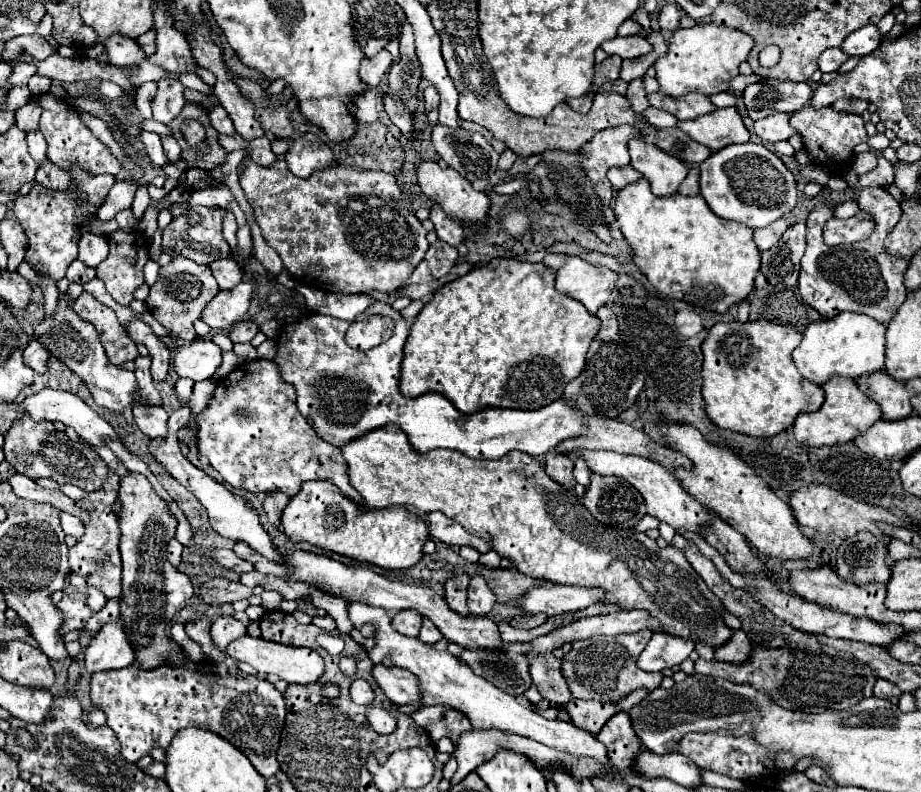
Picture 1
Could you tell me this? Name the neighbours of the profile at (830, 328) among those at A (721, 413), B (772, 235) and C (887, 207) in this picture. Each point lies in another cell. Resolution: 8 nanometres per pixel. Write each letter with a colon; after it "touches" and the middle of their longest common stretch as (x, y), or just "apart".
A: touches (796, 366)
B: apart
C: touches (859, 313)

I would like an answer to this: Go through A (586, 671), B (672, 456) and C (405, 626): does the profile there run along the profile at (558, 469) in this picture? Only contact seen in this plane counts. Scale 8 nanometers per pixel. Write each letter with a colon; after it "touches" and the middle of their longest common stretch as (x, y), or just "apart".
A: apart
B: touches (562, 453)
C: apart

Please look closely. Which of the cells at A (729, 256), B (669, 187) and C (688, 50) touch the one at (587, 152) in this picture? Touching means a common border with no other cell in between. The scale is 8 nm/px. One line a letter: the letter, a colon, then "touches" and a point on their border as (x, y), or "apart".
A: touches (614, 215)
B: touches (628, 149)
C: apart

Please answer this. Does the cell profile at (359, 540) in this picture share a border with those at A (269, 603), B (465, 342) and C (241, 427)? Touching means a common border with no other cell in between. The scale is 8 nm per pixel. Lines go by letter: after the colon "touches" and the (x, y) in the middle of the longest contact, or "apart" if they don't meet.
A: apart
B: apart
C: touches (333, 485)

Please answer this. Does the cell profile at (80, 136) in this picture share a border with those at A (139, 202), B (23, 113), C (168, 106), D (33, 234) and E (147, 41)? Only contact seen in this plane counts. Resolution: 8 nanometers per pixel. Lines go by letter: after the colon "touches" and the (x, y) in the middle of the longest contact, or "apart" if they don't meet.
A: apart
B: touches (40, 113)
C: apart
D: touches (83, 170)
E: apart

